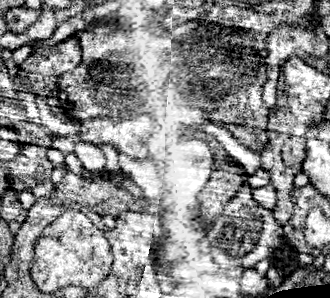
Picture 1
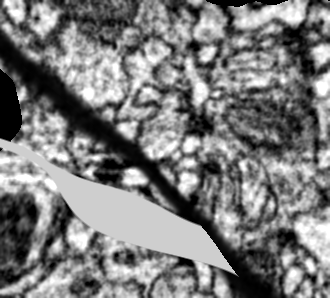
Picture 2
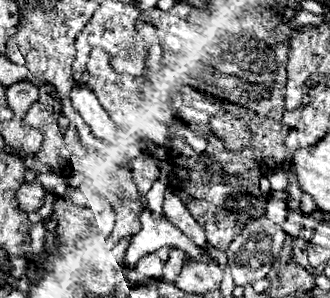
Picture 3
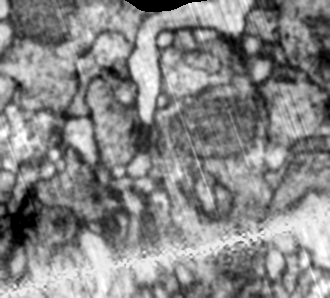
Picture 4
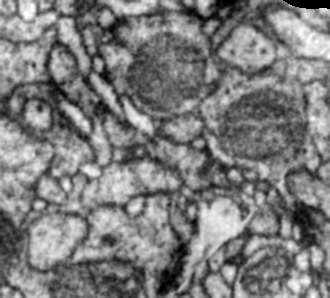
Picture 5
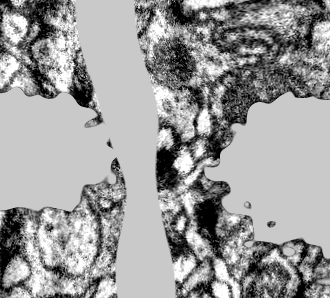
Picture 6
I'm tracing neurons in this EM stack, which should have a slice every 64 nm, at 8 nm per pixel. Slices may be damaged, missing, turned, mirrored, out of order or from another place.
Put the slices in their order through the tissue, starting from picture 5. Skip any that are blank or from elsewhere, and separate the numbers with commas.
5, 1, 6, 3, 4, 2

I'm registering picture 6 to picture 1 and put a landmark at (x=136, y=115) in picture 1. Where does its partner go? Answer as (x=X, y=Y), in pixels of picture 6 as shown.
(x=189, y=94)

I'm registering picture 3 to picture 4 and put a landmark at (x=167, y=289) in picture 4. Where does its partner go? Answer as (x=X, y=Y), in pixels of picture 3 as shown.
(x=171, y=241)

